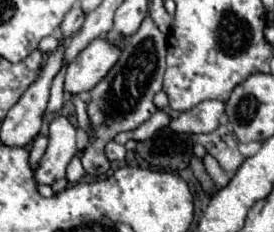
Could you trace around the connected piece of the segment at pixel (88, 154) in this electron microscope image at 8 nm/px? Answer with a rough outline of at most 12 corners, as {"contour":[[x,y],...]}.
{"contour":[[147,17],[91,89],[89,177],[111,169],[105,145],[155,111],[167,35]]}

